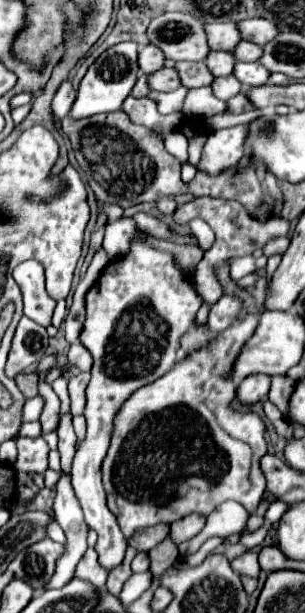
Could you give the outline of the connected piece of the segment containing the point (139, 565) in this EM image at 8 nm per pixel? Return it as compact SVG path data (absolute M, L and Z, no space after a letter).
M141 551L135 556L131 563L131 568L134 573L144 572L150 567L150 557L148 552Z

